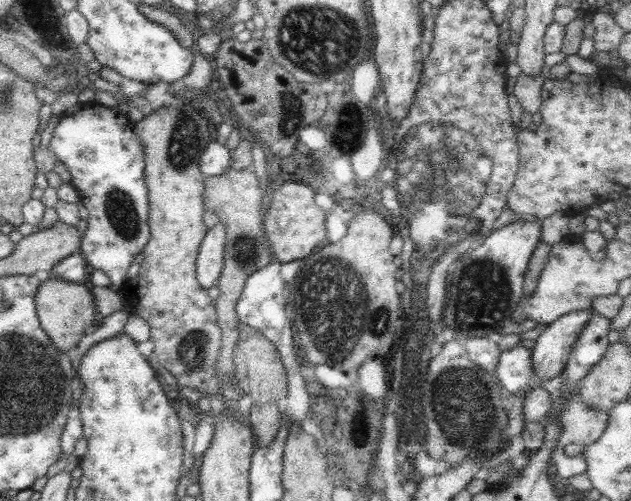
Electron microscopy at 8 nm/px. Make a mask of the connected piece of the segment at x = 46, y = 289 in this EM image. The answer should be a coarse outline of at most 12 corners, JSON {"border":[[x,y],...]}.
{"border":[[50,276],[36,313],[54,347],[78,345],[96,319],[86,283]]}

